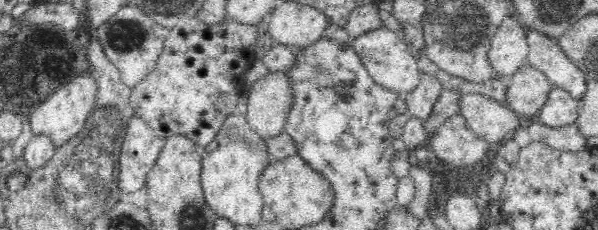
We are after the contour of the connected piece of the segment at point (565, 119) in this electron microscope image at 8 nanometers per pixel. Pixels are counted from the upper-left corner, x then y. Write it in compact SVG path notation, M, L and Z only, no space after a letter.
M552 84L537 119L548 126L566 127L577 122L578 102L566 90Z

